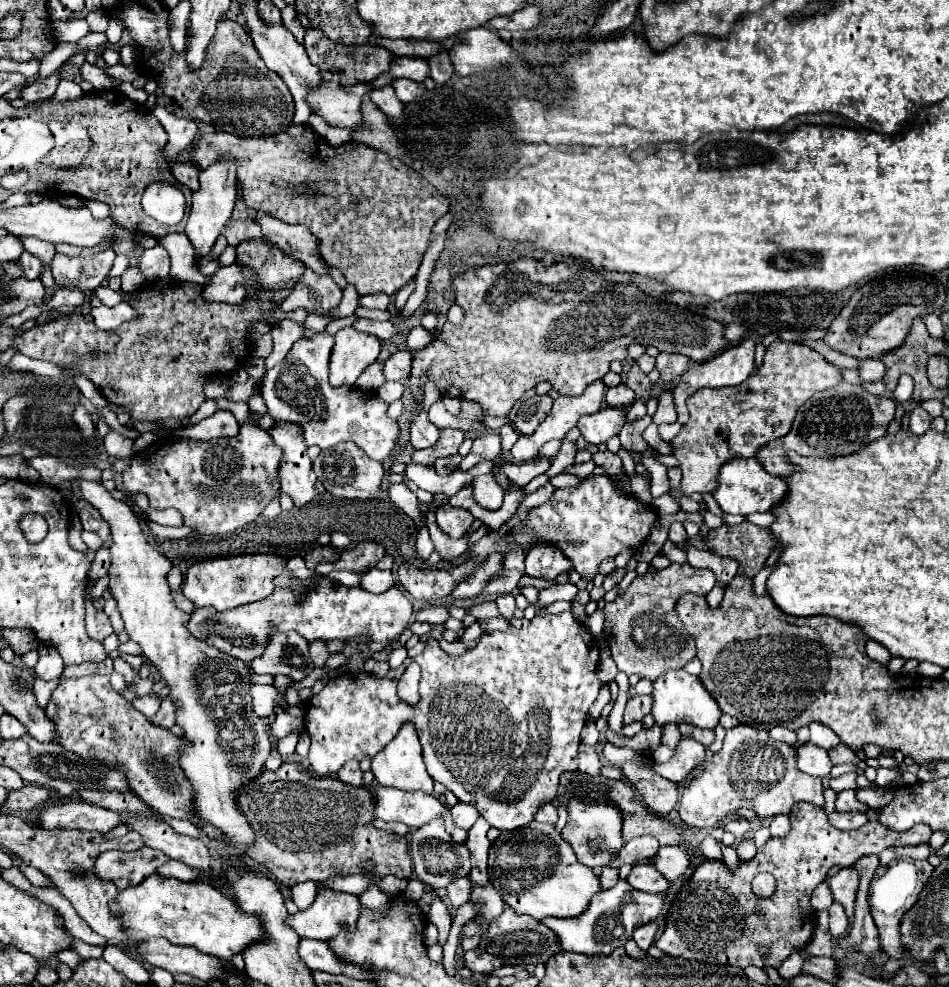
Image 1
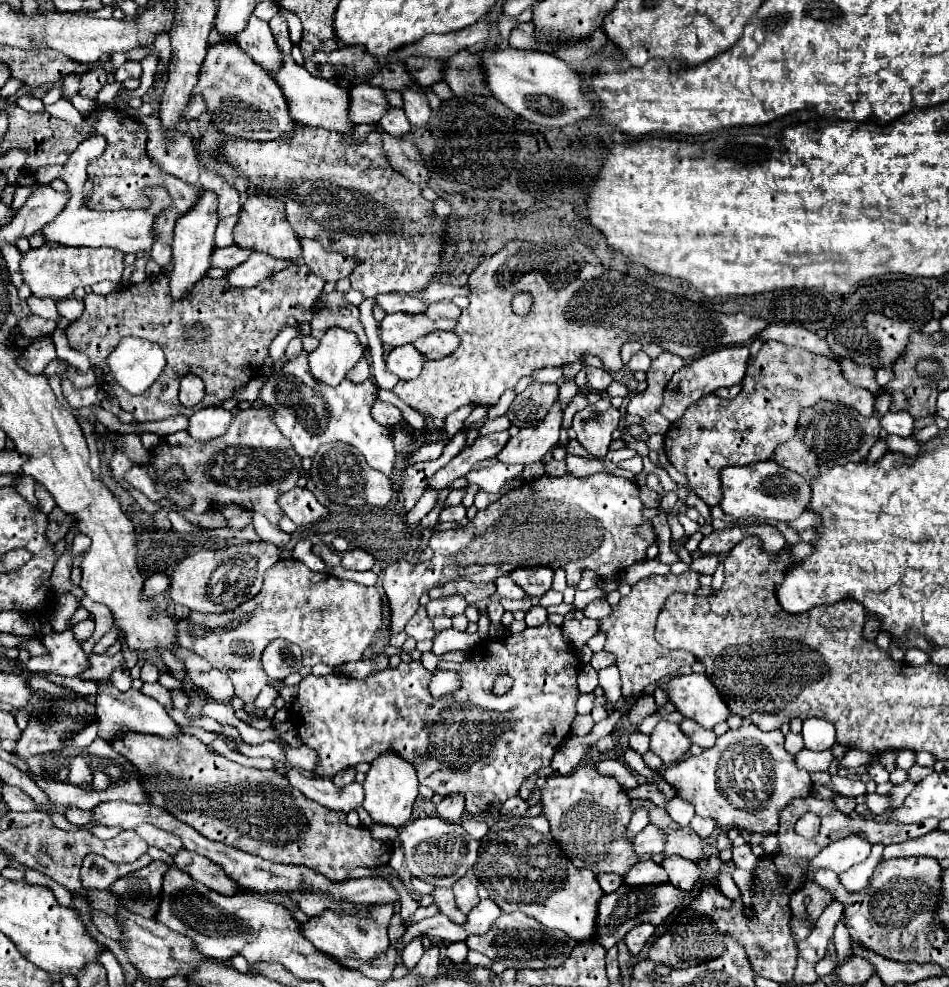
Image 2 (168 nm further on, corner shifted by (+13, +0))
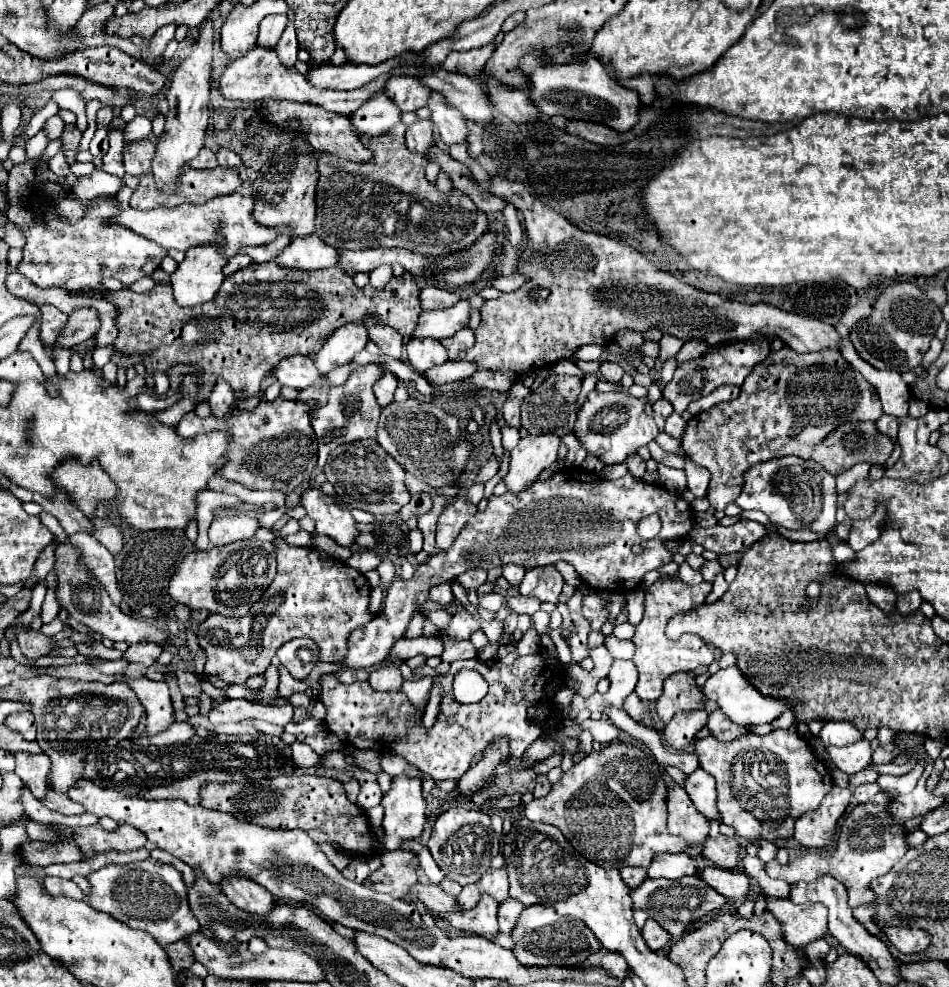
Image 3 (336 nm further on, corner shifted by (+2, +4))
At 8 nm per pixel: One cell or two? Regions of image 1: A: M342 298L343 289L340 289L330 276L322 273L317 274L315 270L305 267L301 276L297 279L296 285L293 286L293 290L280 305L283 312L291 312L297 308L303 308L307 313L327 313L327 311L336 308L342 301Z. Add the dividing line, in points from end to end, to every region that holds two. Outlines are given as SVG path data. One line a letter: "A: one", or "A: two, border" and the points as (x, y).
A: one

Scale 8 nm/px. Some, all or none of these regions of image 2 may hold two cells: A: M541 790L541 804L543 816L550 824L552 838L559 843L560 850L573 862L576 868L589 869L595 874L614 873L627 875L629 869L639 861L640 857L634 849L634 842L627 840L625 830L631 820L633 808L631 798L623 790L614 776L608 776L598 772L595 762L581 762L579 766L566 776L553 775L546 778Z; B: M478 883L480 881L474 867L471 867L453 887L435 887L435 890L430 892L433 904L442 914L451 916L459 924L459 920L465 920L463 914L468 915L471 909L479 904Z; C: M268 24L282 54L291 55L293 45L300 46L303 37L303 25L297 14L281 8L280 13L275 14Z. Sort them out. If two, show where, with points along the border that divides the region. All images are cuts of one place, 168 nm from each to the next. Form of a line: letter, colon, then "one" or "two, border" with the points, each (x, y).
A: one
B: two, border (452, 887), (454, 903), (463, 913)
C: two, border (279, 13), (287, 22), (289, 38), (293, 44)

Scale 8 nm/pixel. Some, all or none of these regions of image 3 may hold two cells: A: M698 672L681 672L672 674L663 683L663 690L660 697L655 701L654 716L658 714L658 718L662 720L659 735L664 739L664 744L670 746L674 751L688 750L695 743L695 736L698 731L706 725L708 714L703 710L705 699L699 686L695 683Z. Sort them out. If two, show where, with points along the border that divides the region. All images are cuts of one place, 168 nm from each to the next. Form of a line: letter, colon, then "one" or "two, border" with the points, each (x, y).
A: two, border (701, 709), (679, 711), (662, 725)

